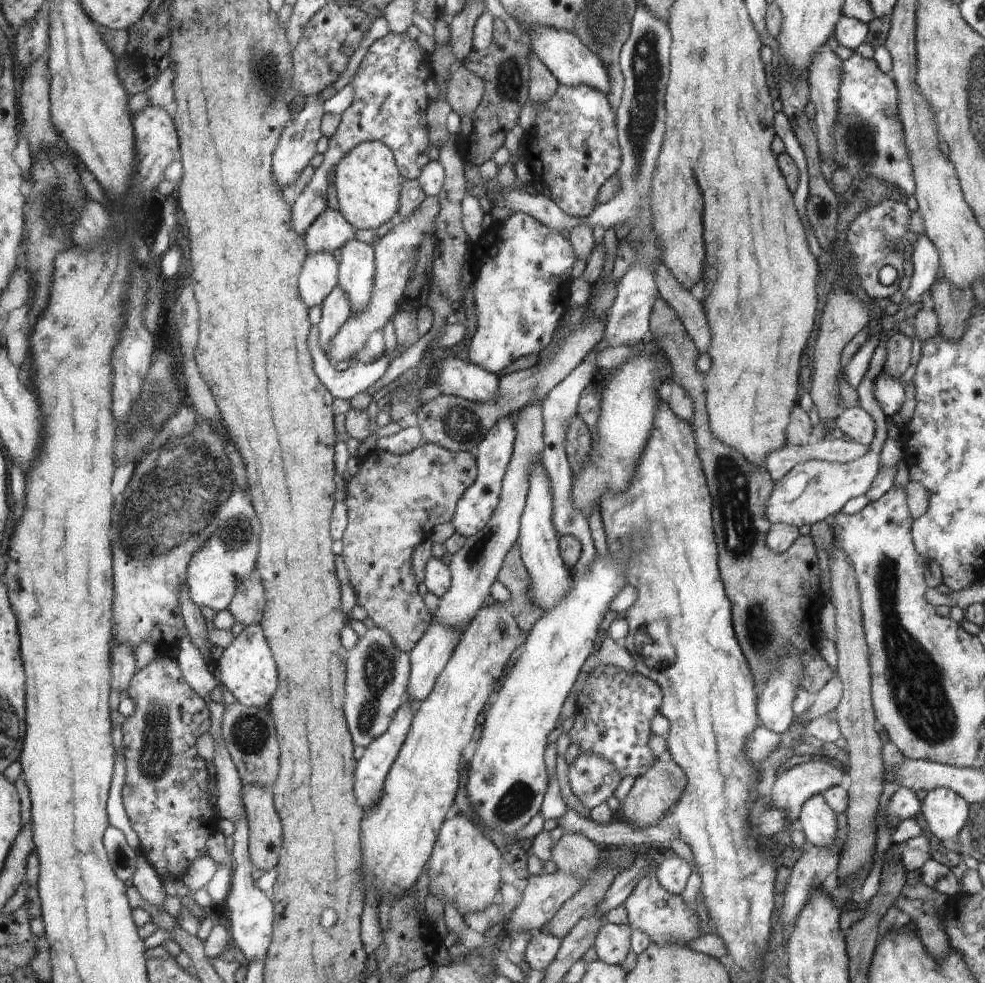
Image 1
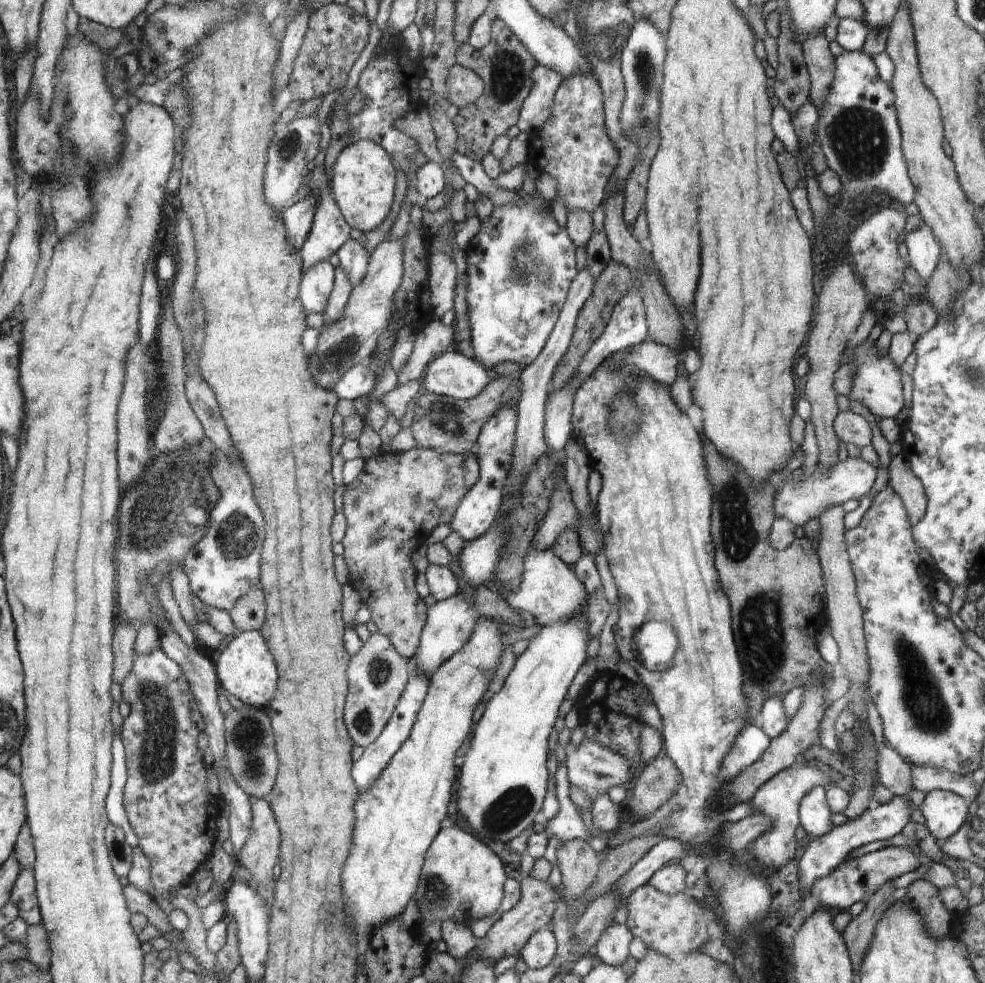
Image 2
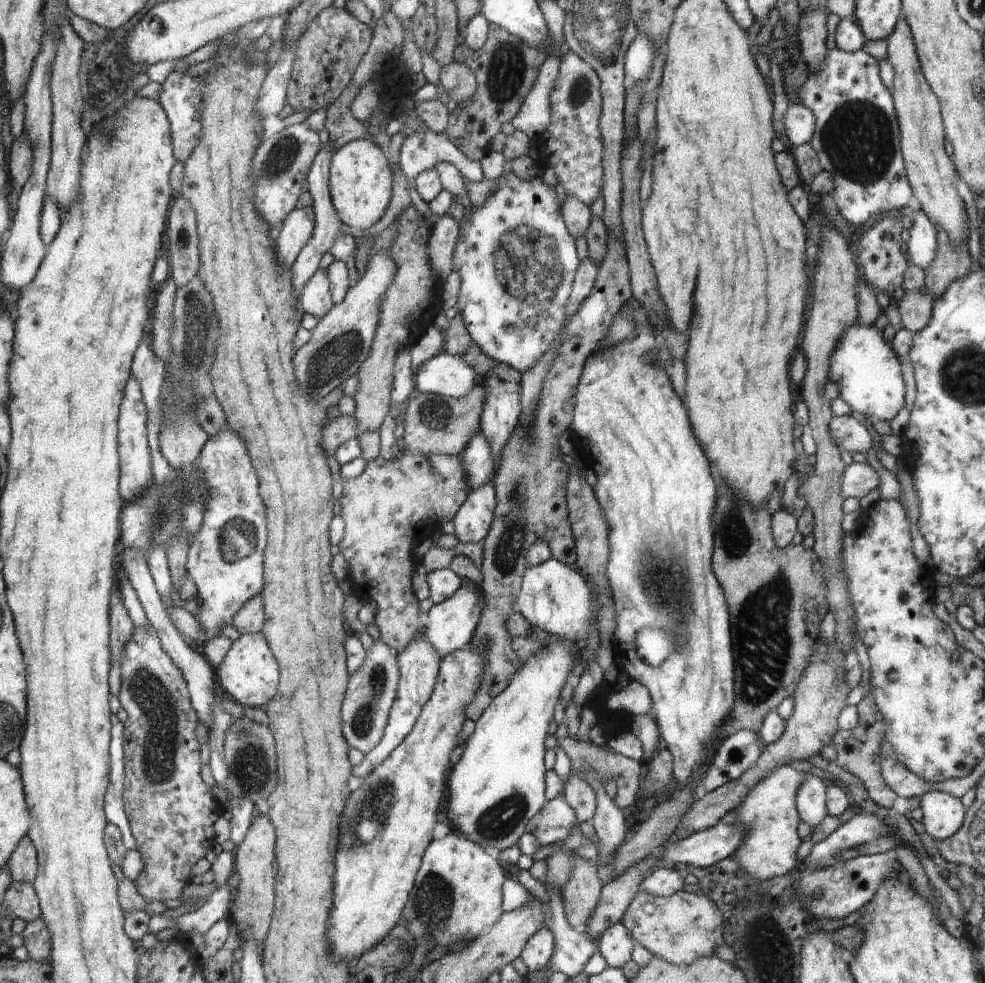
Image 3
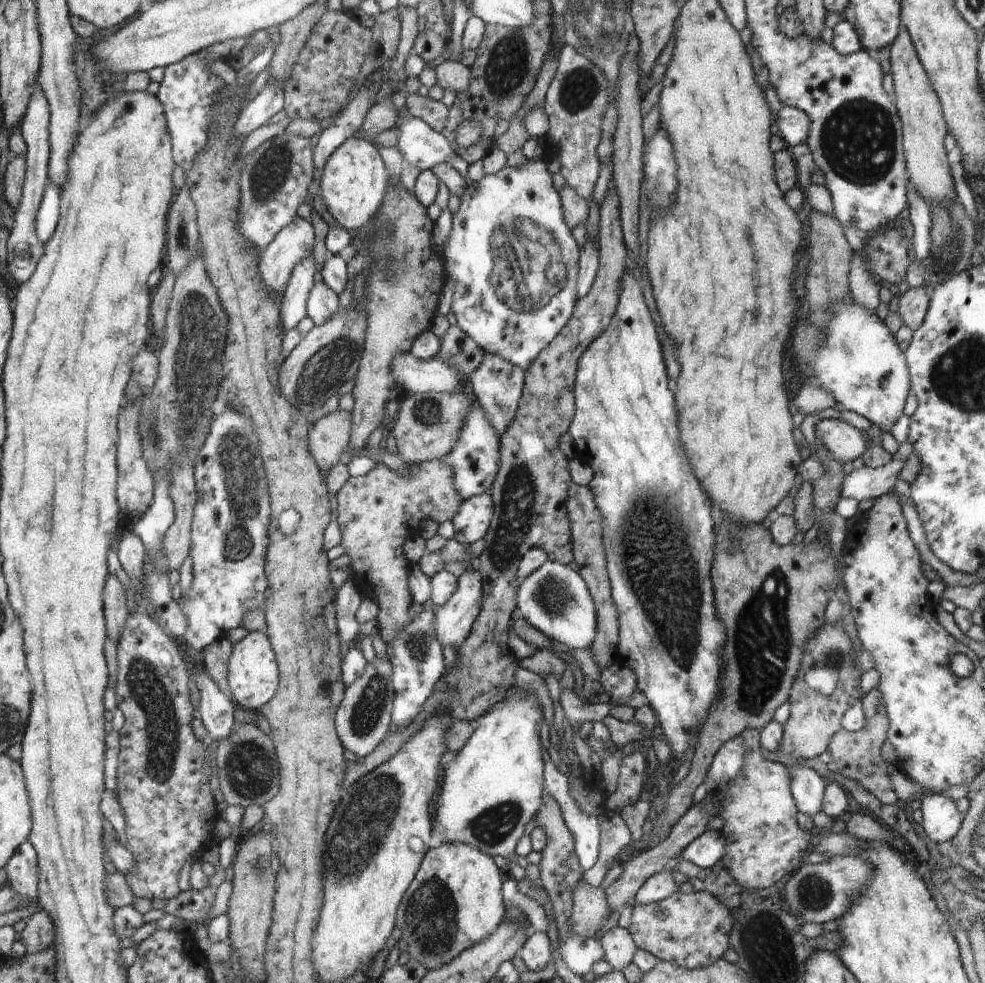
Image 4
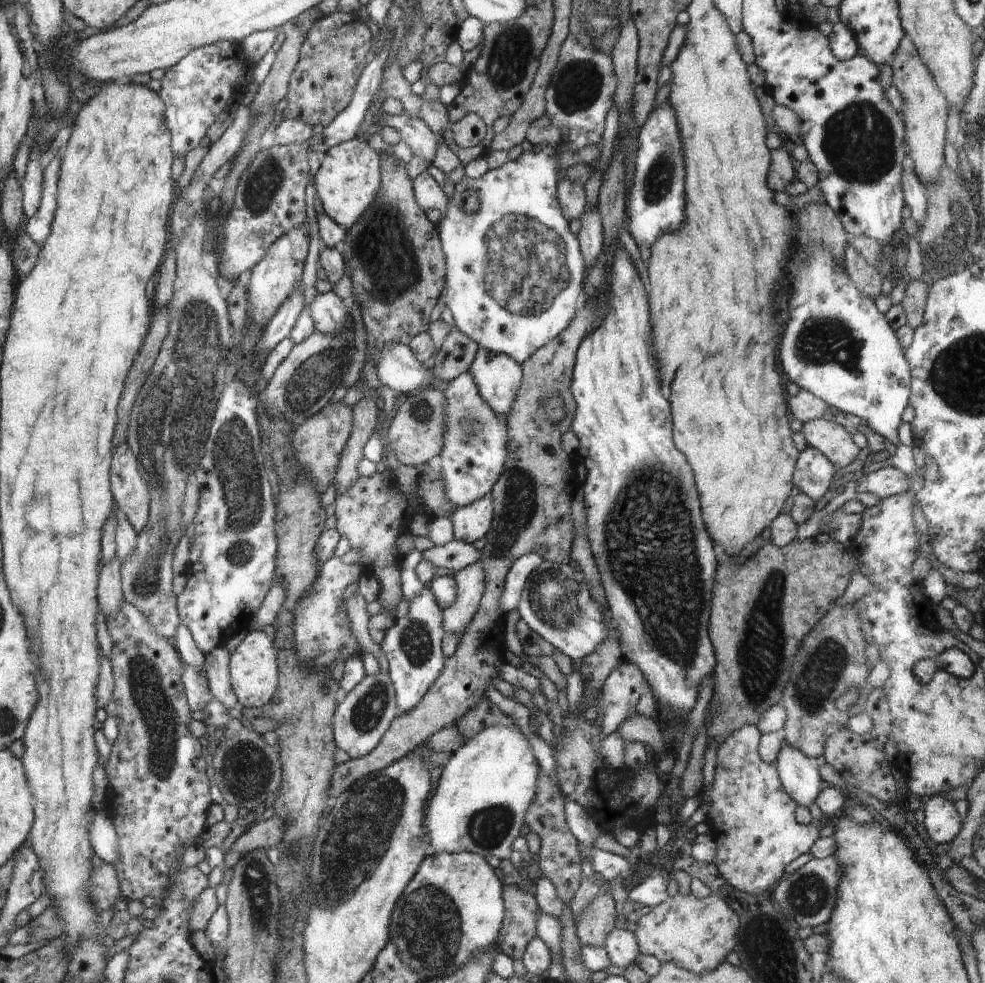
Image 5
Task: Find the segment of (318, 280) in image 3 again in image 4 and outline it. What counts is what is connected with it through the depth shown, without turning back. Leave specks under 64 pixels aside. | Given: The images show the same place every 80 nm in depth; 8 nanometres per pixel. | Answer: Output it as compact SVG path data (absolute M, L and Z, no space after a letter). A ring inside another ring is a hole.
M326 283L314 284L307 298L307 315L315 326L329 321L340 309L338 295Z

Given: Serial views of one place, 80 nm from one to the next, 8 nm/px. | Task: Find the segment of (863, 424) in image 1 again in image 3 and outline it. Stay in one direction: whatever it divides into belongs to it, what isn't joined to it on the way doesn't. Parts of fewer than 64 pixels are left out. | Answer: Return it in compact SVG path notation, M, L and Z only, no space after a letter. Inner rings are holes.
M851 415L833 416L828 423L832 440L840 450L868 453L872 449L872 438L866 427Z

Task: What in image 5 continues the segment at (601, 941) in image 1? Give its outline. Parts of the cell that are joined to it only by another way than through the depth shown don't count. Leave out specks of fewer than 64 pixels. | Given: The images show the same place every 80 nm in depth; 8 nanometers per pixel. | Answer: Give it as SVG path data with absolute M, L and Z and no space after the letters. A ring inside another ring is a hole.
M617 927L607 934L604 946L612 965L627 967L639 956L636 935L628 930Z

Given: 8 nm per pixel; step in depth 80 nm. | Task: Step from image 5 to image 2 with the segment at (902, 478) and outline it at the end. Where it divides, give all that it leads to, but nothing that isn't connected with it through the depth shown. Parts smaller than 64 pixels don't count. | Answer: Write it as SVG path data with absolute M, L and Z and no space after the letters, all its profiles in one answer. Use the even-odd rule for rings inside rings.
M848 457L827 471L825 467L820 467L819 464L816 467L814 473L803 482L791 481L788 477L783 482L782 490L776 490L775 496L777 498L773 499L776 517L784 517L796 526L804 526L805 522L820 517L829 506L842 505L850 498L861 499L874 486L874 480L876 480L877 466L866 462L861 457Z

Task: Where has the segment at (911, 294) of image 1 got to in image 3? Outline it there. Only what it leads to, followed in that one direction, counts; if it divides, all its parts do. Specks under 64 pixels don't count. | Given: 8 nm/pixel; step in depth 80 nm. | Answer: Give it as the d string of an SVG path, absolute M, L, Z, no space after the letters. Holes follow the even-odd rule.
M917 206L913 212L910 228L910 242L907 249L911 264L923 270L934 260L937 249L937 226L930 221L928 215Z

